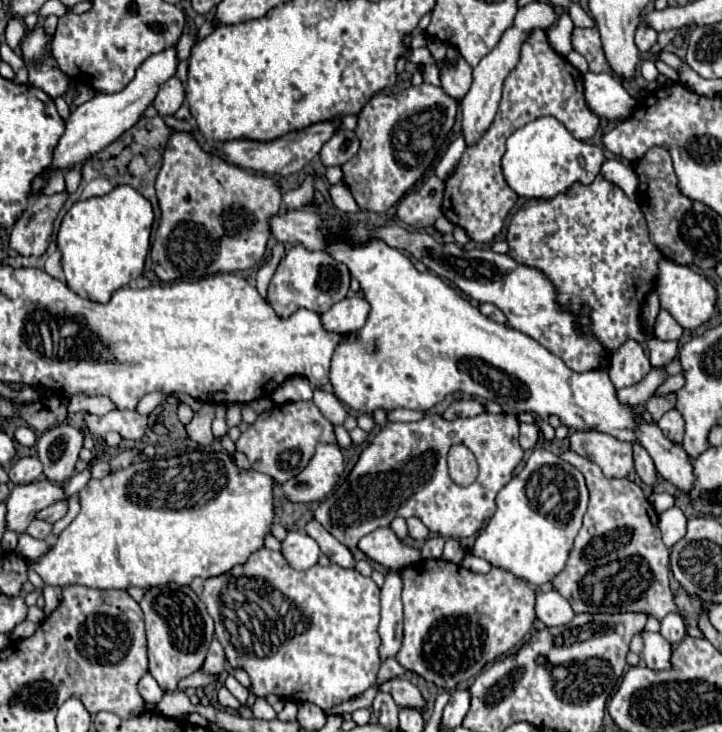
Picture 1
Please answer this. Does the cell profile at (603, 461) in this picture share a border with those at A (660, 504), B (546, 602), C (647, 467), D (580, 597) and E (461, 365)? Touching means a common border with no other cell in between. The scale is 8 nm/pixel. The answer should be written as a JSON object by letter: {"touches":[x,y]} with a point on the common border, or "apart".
{"A":"apart","B":"apart","C":{"touches":[633,459]},"D":{"touches":[597,466]},"E":{"touches":[603,432]}}

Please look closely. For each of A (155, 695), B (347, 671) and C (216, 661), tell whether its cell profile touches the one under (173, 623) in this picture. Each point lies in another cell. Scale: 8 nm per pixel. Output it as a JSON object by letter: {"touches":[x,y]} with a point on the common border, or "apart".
{"A":{"touches":[156,681]},"B":{"touches":[209,615]},"C":{"touches":[207,653]}}

